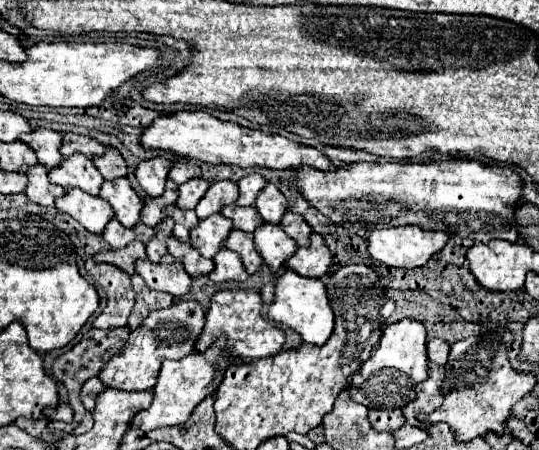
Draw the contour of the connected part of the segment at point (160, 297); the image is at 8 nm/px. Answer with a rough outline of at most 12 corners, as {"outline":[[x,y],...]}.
{"outline":[[135,273],[135,307],[129,327],[137,329],[153,309],[165,309],[173,297],[153,291]]}

